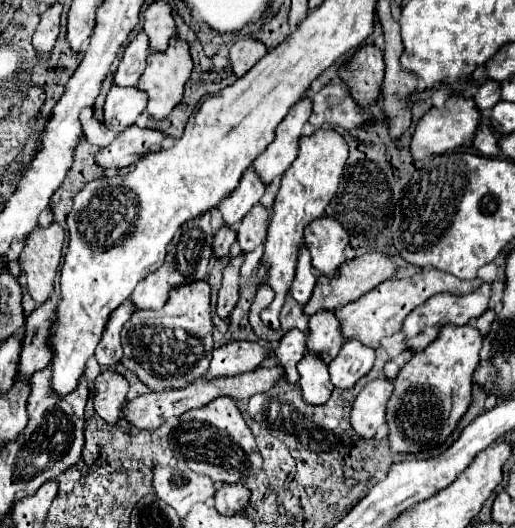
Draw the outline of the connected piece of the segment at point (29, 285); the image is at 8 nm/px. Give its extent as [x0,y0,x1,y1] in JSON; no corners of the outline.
[17,223,63,315]

